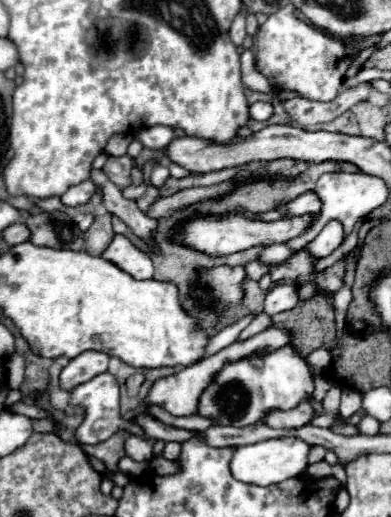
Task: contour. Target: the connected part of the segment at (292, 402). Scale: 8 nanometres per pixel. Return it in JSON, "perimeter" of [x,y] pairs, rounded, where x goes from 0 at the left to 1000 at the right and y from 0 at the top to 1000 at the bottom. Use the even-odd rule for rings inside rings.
{"perimeter":[[[726,667],[685,687],[639,687],[614,698],[578,702],[532,745],[527,760],[517,760],[506,803],[552,807],[558,822],[650,822],[701,791],[731,795],[757,787],[767,776],[783,776],[798,756],[798,721],[777,698],[777,687],[762,687],[752,671]]]}

